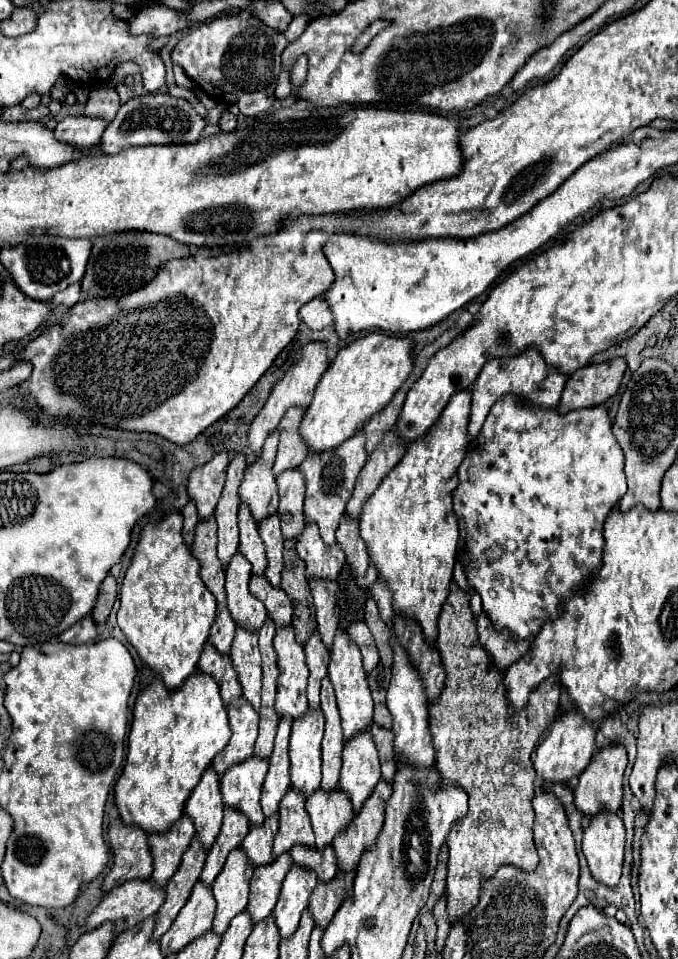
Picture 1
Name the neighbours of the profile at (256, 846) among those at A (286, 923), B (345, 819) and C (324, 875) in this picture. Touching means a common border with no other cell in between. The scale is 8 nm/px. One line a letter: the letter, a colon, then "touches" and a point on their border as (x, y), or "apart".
A: apart
B: apart
C: apart

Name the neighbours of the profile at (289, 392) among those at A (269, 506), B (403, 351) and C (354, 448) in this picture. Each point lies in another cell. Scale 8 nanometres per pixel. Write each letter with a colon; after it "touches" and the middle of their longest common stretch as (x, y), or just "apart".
A: touches (264, 442)
B: touches (316, 386)
C: apart

